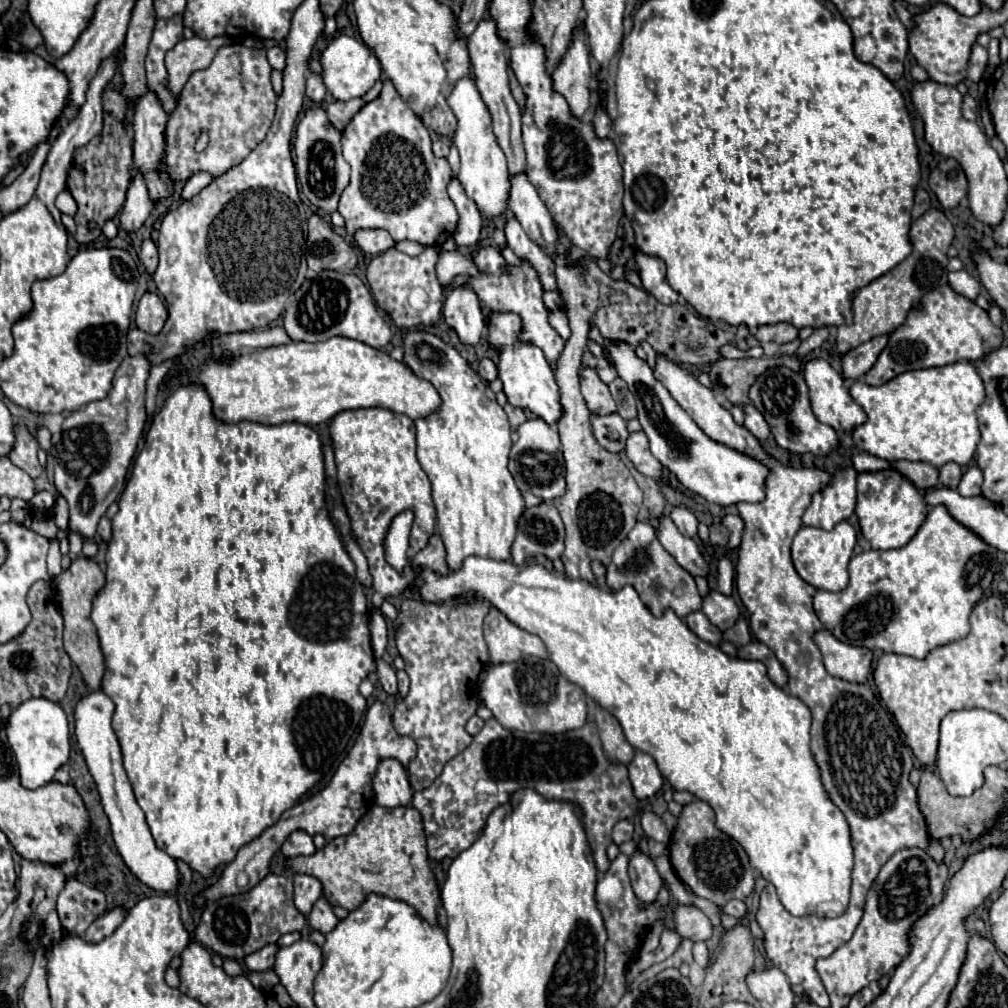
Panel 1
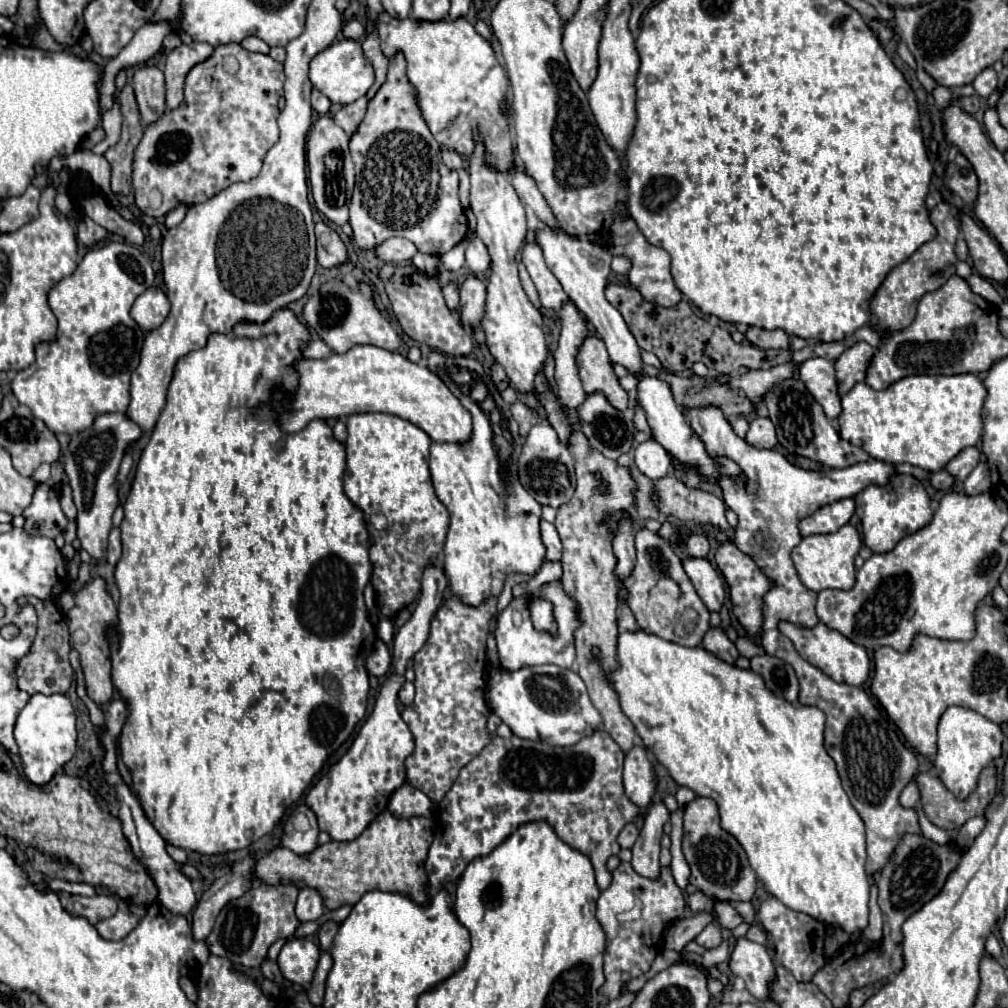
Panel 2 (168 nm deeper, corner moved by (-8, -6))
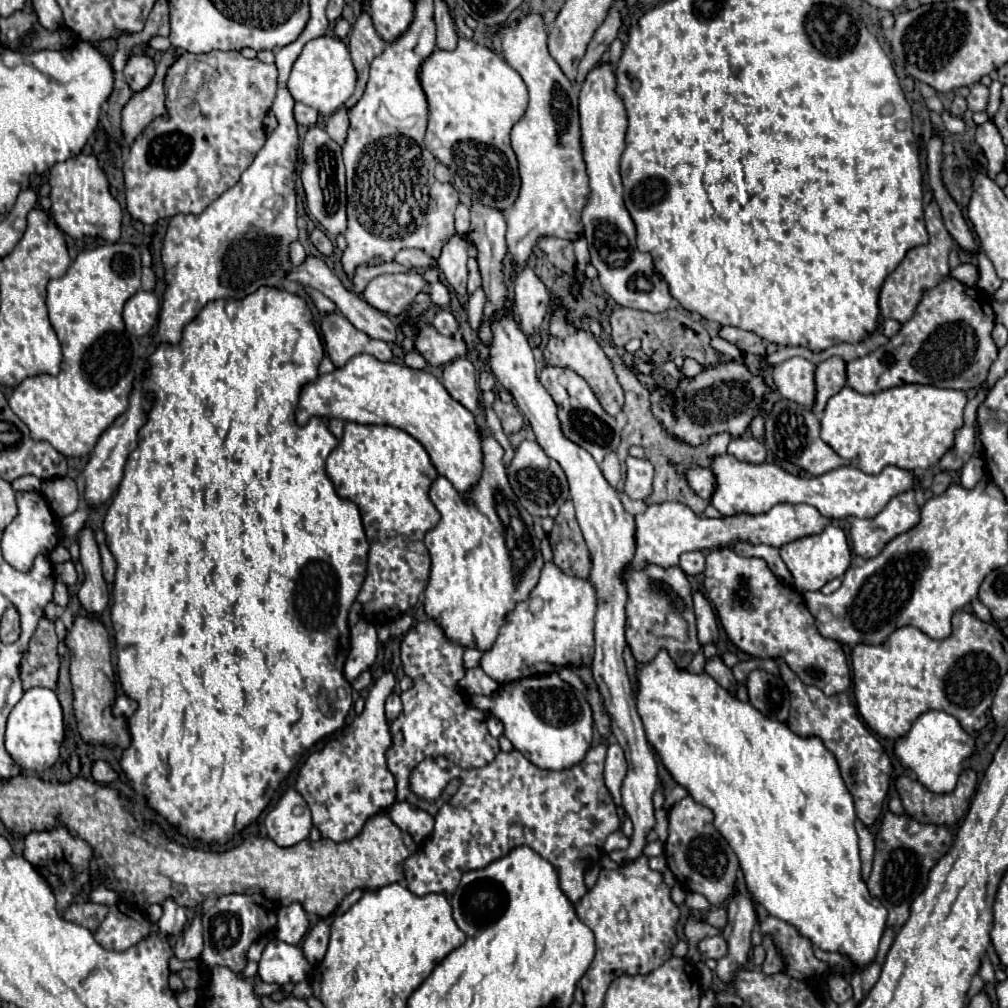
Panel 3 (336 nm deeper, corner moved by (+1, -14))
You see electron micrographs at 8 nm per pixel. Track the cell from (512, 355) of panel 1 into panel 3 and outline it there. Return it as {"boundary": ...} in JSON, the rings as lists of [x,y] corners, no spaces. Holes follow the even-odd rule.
{"boundary":[[[472,202],[472,208],[470,208],[470,232],[468,232],[468,238],[472,242],[476,242],[476,248],[478,248],[478,266],[480,266],[480,274],[482,274],[482,286],[486,290],[486,308],[484,308],[484,326],[482,330],[478,332],[480,340],[484,344],[490,342],[492,338],[492,332],[490,332],[490,320],[492,320],[492,312],[498,310],[500,306],[504,306],[504,298],[508,298],[508,288],[506,288],[506,280],[504,280],[504,274],[502,274],[502,260],[508,252],[506,248],[506,220],[504,220],[504,214],[500,214],[498,210],[488,210],[486,206],[480,206],[480,202]]]}

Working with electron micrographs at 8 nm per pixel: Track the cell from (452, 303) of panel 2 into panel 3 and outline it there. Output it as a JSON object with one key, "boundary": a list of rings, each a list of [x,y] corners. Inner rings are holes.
{"boundary":[[[440,310],[438,314],[436,314],[436,318],[434,318],[434,328],[442,334],[442,336],[454,336],[456,334],[456,330],[458,330],[458,322],[456,322],[456,318],[452,316],[452,312],[448,312],[448,310]]]}

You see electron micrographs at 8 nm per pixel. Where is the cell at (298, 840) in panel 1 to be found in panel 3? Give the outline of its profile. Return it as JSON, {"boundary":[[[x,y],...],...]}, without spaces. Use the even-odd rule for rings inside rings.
{"boundary":[[[286,788],[278,798],[278,802],[274,804],[274,808],[266,814],[264,824],[266,824],[268,836],[278,846],[294,846],[296,842],[308,838],[312,828],[312,818],[304,798],[294,788]],[[296,804],[304,806],[304,812],[300,816],[292,814],[292,808]]]}

